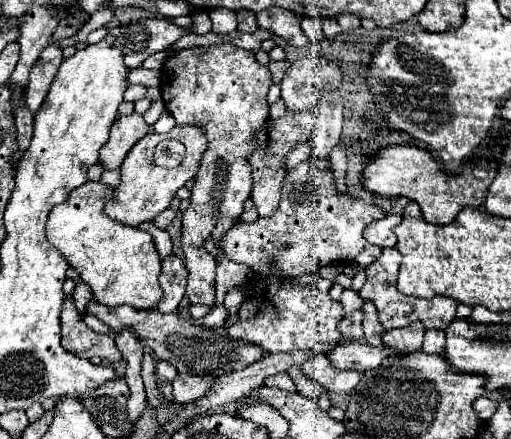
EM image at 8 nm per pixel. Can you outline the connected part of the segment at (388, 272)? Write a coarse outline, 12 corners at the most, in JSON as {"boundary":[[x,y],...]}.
{"boundary":[[398,249],[366,267],[360,297],[374,301],[386,331],[422,321],[446,329],[458,303],[400,293]]}

